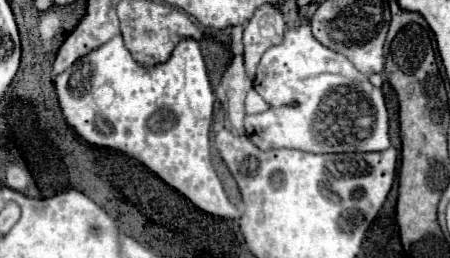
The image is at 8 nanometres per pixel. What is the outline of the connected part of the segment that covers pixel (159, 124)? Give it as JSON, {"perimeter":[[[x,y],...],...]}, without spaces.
{"perimeter":[[[116,36],[116,38],[112,38],[110,42],[106,42],[104,46],[96,48],[94,52],[82,56],[82,58],[80,58],[74,66],[70,66],[68,70],[64,70],[64,72],[60,74],[60,86],[56,86],[56,94],[58,94],[60,108],[62,108],[62,112],[64,112],[66,122],[68,122],[88,144],[92,144],[92,146],[102,146],[102,148],[114,148],[114,150],[120,150],[120,152],[124,152],[124,154],[128,154],[128,156],[140,160],[146,168],[150,168],[154,174],[160,176],[168,186],[172,186],[174,190],[178,190],[182,196],[186,196],[196,208],[204,210],[206,214],[218,216],[218,218],[222,218],[222,220],[236,220],[236,222],[238,222],[238,230],[240,230],[240,216],[242,216],[244,208],[248,208],[248,206],[242,202],[242,194],[240,194],[240,204],[230,202],[230,198],[228,198],[228,194],[226,194],[226,188],[224,188],[224,184],[222,184],[222,180],[220,180],[220,176],[218,176],[216,164],[214,164],[214,154],[222,160],[222,156],[220,156],[220,152],[218,152],[218,148],[216,148],[216,142],[214,142],[216,134],[218,134],[220,130],[224,130],[224,128],[226,128],[226,130],[232,130],[234,134],[238,134],[238,132],[234,130],[234,126],[232,126],[232,122],[230,122],[230,118],[228,118],[228,108],[230,108],[230,106],[228,106],[226,90],[224,90],[224,86],[222,86],[222,77],[218,86],[210,86],[209,76],[199,42],[192,40],[192,38],[186,38],[186,40],[182,40],[182,42],[174,48],[174,54],[170,56],[170,60],[168,60],[166,64],[158,64],[158,66],[154,66],[154,68],[144,68],[144,66],[140,66],[140,64],[136,64],[136,62],[132,60],[130,52],[126,50],[126,46],[124,46],[124,42],[122,42],[122,36]]]}

